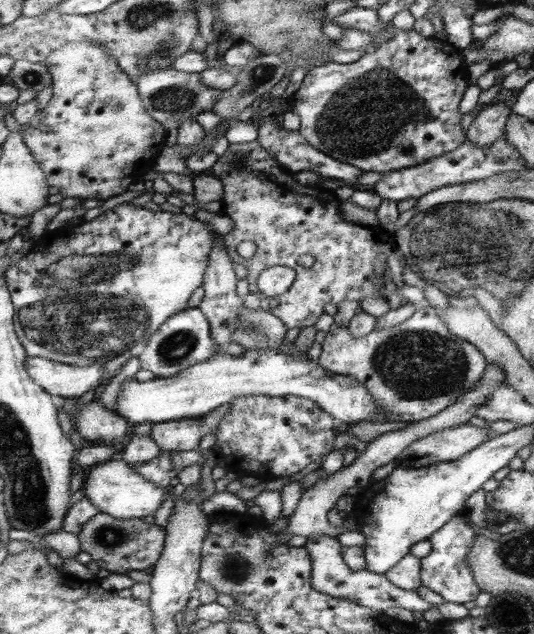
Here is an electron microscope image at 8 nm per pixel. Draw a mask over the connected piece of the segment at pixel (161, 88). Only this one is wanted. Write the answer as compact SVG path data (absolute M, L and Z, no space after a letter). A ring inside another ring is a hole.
M172 68L148 71L148 73L142 73L140 77L133 79L141 94L141 99L144 100L144 106L169 131L169 136L166 137L168 145L172 146L177 142L179 128L185 120L196 118L202 110L211 111L220 95L220 90L208 88L200 79L201 76L198 73L178 72Z

